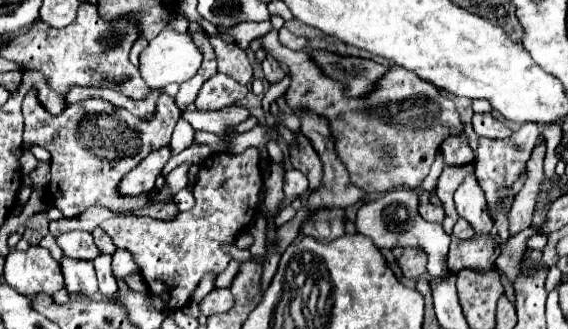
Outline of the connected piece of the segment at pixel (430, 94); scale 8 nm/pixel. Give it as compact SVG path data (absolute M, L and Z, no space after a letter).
M271 30L269 34L265 34L261 38L261 44L267 52L273 54L275 60L287 64L287 68L289 68L291 84L285 92L285 98L287 98L289 106L293 108L293 112L297 114L299 110L311 110L315 114L323 114L329 120L331 134L333 134L335 146L337 146L337 154L339 154L341 162L347 166L351 182L365 192L383 194L397 186L413 186L413 188L419 186L425 180L425 176L429 174L429 168L433 164L439 144L449 134L459 134L463 130L463 124L459 122L459 114L455 110L455 104L449 98L443 98L431 82L417 78L417 74L411 74L409 70L393 66L379 80L375 92L371 92L363 102L357 102L355 98L343 96L339 82L333 82L331 78L323 76L321 70L315 66L315 62L311 62L311 58L305 52L295 52L295 50L289 50L287 46L283 46L277 40L277 30Z

